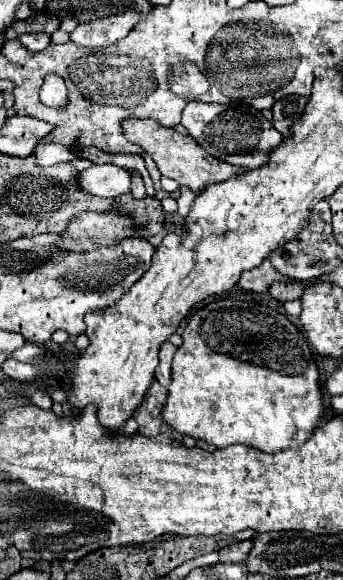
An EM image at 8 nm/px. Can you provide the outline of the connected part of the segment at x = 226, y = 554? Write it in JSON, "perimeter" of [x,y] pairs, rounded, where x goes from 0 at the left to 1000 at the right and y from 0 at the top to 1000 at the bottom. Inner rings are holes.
{"perimeter":[[[703,933],[703,936],[685,936],[685,940],[662,940],[638,950],[638,967],[656,971],[656,967],[673,967],[673,971],[703,971],[720,964],[732,950],[732,933]]]}

